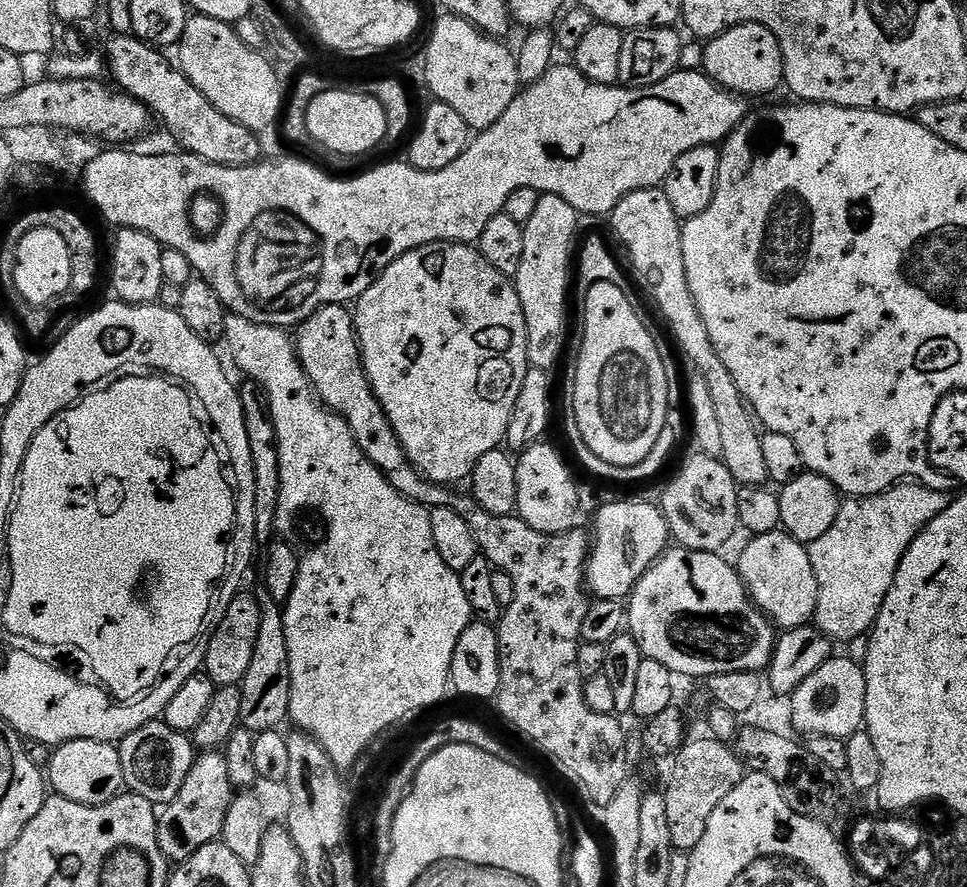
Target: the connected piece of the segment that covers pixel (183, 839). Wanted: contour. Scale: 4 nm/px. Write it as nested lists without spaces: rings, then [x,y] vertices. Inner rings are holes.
[[[223,751],[200,752],[190,766],[190,774],[186,774],[186,782],[182,782],[182,790],[159,813],[156,821],[156,837],[164,859],[169,862],[189,860],[202,846],[215,844],[221,839],[220,831],[226,820],[226,810],[232,805],[234,789],[230,782],[230,773],[226,771],[226,758]]]

